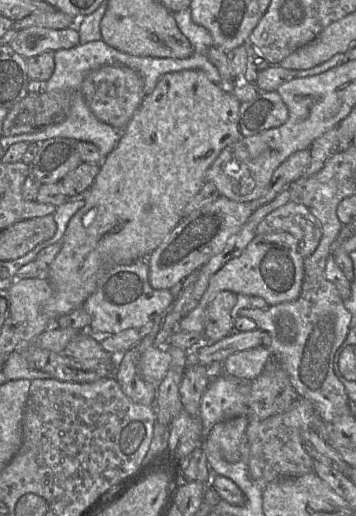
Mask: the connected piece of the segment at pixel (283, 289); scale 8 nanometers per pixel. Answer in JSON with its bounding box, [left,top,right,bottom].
[177,232,304,333]

